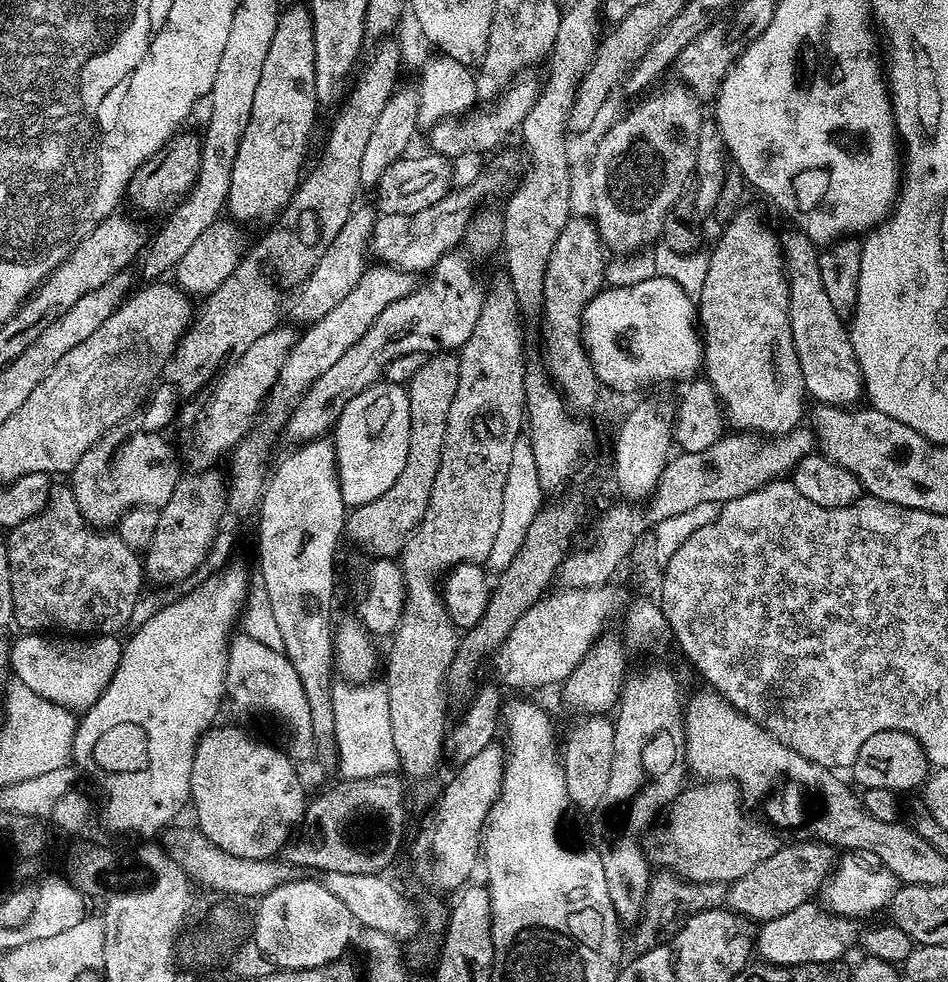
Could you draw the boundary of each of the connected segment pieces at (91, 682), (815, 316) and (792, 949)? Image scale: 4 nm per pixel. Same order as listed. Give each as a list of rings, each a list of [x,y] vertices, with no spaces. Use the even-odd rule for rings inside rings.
[[[24,634],[21,637],[12,648],[14,676],[34,690],[35,694],[69,710],[87,710],[107,690],[122,651],[121,641],[116,641],[117,637],[112,634],[96,634],[91,638],[53,638],[48,634]]]
[[[799,227],[780,232],[780,253],[784,256],[784,275],[788,277],[788,313],[794,350],[802,370],[804,391],[813,401],[837,406],[852,406],[865,395],[864,376],[848,337],[841,313],[830,306],[826,286],[822,286],[822,270],[818,270],[818,248]]]
[[[809,902],[790,910],[782,918],[765,920],[759,925],[754,936],[754,948],[760,951],[761,961],[772,966],[791,966],[793,964],[815,964],[823,961],[824,944],[820,939],[824,932],[828,935],[828,956],[829,961],[836,960],[851,944],[857,939],[858,932],[852,929],[854,926],[851,919],[843,919],[836,915],[829,915],[827,911],[821,910],[815,903]],[[828,920],[828,925],[822,925]],[[853,939],[853,940],[852,940]],[[832,959],[832,960],[831,960]]]

